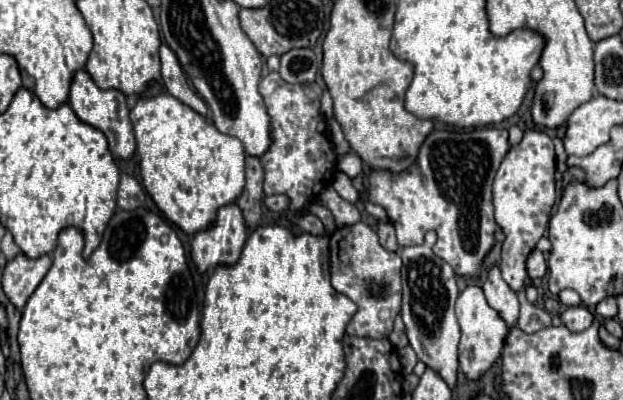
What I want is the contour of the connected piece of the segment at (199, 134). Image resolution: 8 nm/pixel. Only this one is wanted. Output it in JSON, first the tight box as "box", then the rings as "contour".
{"box":[130,96,246,234],"contour":[[[174,96],[140,98],[130,110],[130,120],[138,144],[142,184],[158,210],[184,234],[208,228],[216,208],[234,202],[244,190],[246,154],[240,140],[218,132],[212,122]]]}

